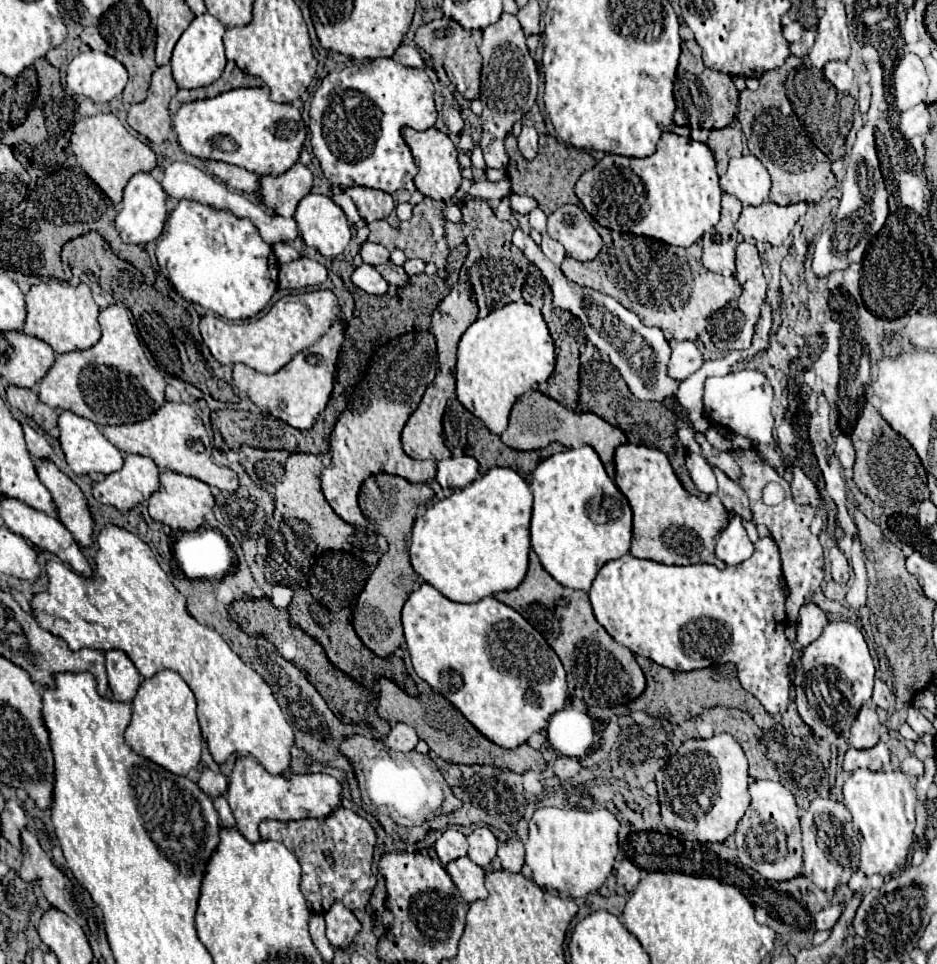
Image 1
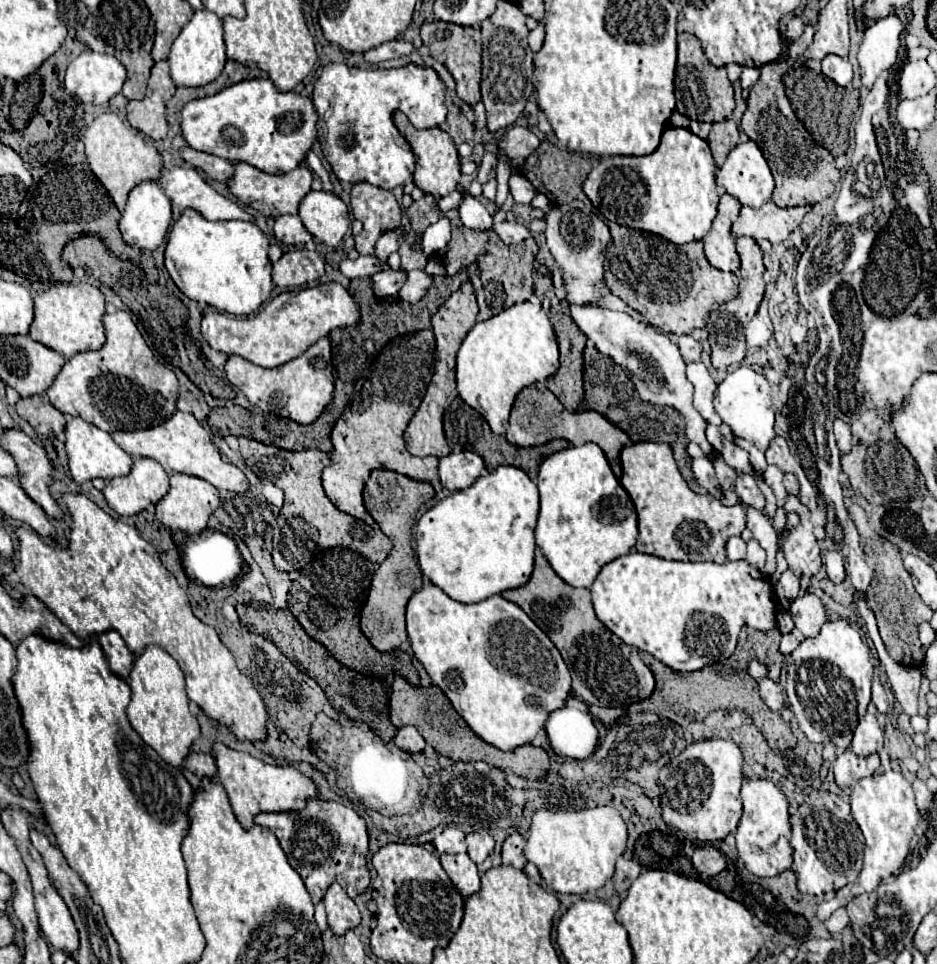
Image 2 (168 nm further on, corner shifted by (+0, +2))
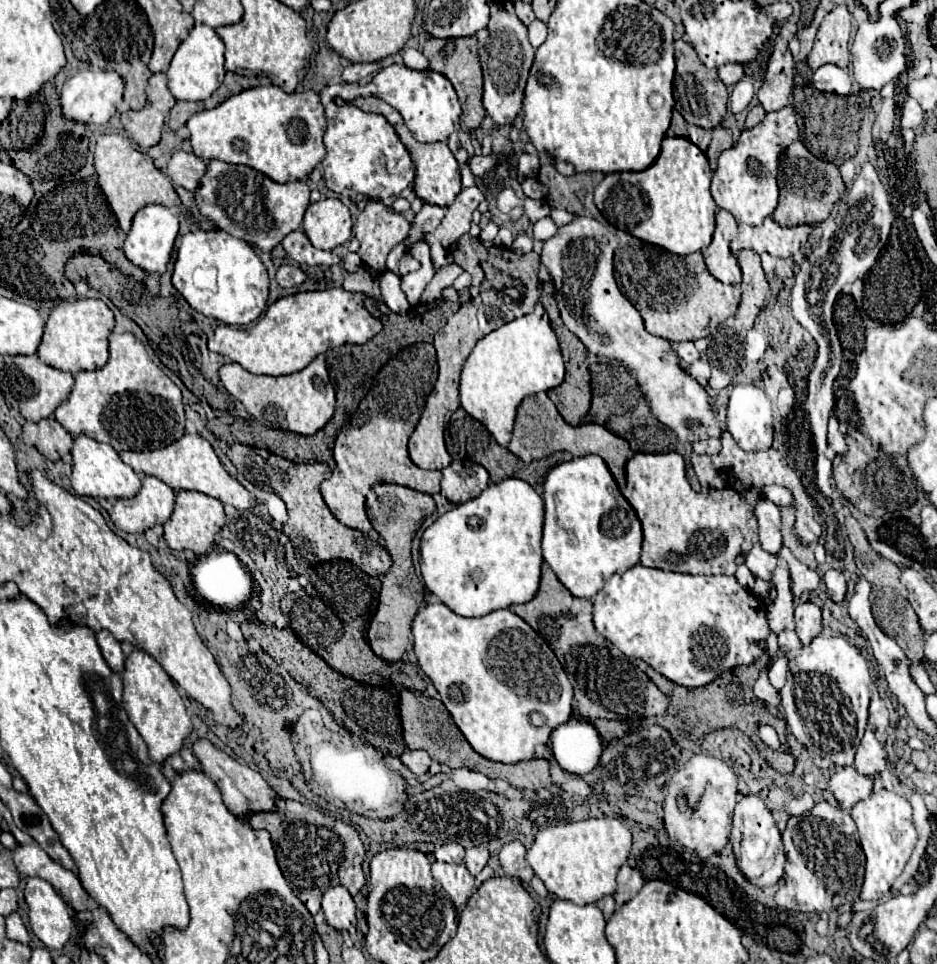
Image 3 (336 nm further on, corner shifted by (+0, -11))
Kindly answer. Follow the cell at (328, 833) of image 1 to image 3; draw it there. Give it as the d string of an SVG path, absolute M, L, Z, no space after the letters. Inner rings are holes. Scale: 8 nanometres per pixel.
M279 797L275 805L277 809L269 813L249 813L247 821L253 829L267 829L271 833L279 869L309 913L315 915L321 909L321 895L329 887L343 885L351 895L357 895L365 885L365 873L361 869L365 849L355 827L297 801Z

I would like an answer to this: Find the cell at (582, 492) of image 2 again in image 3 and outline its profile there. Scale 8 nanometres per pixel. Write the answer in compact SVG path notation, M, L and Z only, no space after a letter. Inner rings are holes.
M599 455L577 457L553 467L543 485L543 501L543 559L575 597L591 599L611 575L625 573L639 563L641 523Z

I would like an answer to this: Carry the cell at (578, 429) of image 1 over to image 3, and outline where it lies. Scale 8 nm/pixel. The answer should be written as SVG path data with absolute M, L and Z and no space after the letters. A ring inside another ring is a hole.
M543 391L537 393L537 395L525 397L521 401L521 407L517 409L513 439L507 447L509 447L511 453L515 453L525 463L549 457L555 451L569 451L575 457L583 457L587 453L599 455L599 457L605 459L607 467L611 469L611 473L613 473L613 477L615 477L615 481L621 489L625 487L625 463L633 457L633 451L631 451L629 443L625 439L621 439L619 435L611 433L609 429L605 429L603 425L597 425L597 423L583 423L583 425L577 425L577 427L567 425L563 421L563 417L559 415L559 411L555 409L553 401Z

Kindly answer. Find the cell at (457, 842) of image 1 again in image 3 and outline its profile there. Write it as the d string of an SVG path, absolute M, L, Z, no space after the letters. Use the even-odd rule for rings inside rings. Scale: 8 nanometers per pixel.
M447 843L447 845L441 845L441 847L435 851L435 857L437 857L437 861L463 863L465 849L463 849L459 843Z

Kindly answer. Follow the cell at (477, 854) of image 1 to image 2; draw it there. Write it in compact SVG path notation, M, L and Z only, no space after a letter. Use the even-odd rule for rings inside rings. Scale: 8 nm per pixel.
M471 832L466 835L467 854L475 864L481 864L495 848L495 840L487 832Z

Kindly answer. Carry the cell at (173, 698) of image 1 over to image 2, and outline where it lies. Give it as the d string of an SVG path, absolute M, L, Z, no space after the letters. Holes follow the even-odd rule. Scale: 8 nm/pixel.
M149 646L135 658L131 676L131 702L127 706L127 718L141 740L151 746L171 766L183 766L193 742L199 738L199 722L189 712L189 698L185 692L185 674L179 664L159 646Z

